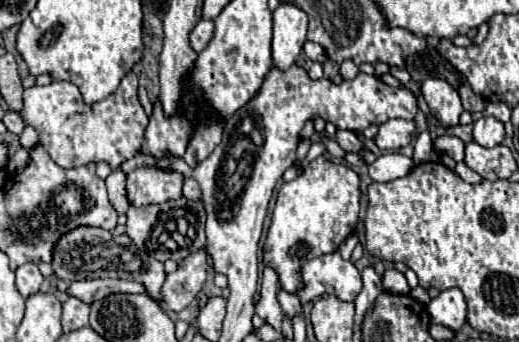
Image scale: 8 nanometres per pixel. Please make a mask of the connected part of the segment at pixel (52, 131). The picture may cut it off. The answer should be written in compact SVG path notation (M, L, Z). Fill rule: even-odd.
M129 72L119 88L101 102L87 104L79 88L73 82L51 82L47 86L27 88L23 94L21 118L27 126L39 130L39 144L51 154L51 158L63 168L75 168L89 162L109 162L113 170L119 170L123 162L141 152L143 132L147 116L137 98L137 76Z

